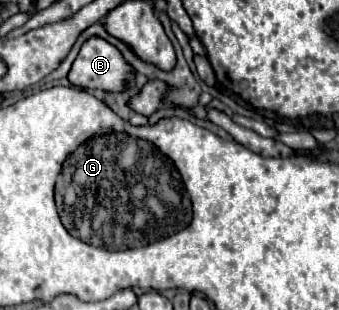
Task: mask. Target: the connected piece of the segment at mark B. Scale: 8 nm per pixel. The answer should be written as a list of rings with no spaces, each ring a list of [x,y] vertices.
[[[93,37],[81,47],[81,53],[67,77],[73,85],[83,89],[119,91],[127,81],[131,81],[131,77],[135,77],[135,73],[113,45]]]

